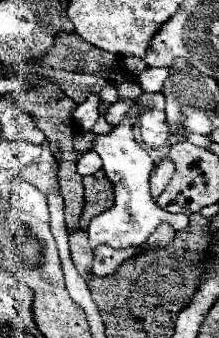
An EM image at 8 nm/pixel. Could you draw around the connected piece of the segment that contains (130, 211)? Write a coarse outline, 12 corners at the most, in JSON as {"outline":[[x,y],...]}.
{"outline":[[139,100],[93,150],[115,206],[89,224],[89,247],[139,248],[167,222],[149,194],[153,160],[133,140]]}

